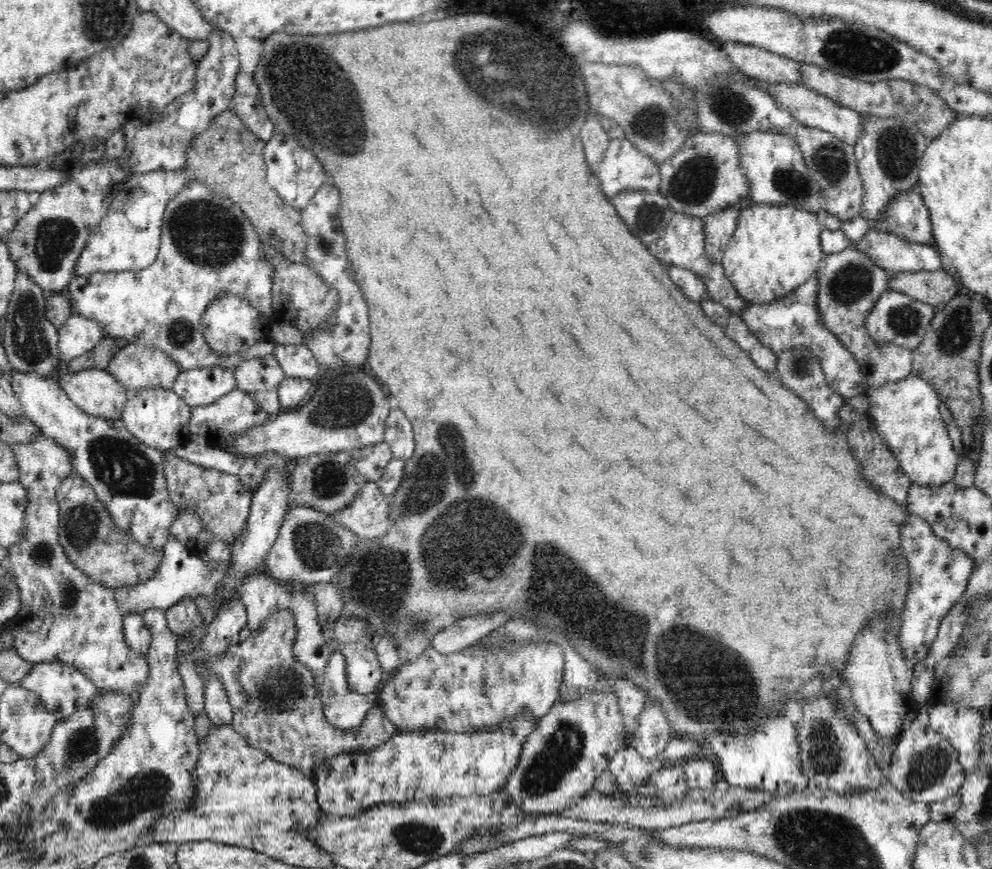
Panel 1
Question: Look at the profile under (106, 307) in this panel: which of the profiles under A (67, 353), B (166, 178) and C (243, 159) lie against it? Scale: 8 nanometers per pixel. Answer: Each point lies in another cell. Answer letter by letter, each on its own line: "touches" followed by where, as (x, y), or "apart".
A: touches (91, 321)
B: touches (160, 236)
C: touches (229, 199)

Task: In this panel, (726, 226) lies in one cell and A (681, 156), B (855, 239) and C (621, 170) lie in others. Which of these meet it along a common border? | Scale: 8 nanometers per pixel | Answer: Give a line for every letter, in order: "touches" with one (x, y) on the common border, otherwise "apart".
A: touches (721, 209)
B: apart
C: apart

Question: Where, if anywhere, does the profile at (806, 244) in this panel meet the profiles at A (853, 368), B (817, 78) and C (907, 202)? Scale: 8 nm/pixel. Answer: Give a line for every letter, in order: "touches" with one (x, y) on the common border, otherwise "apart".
A: touches (782, 296)
B: apart
C: apart

